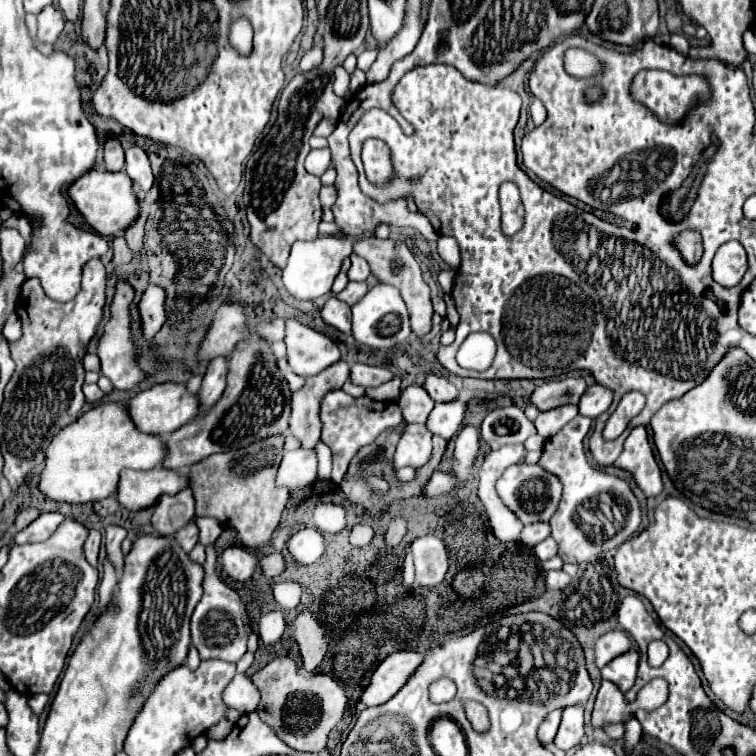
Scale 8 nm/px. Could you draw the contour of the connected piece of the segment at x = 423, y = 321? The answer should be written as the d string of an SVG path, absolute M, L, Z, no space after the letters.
M376 236L372 238L364 238L360 242L354 244L354 252L358 256L364 256L366 262L372 268L372 274L376 274L376 280L382 284L392 284L394 288L400 290L400 296L406 302L408 314L410 314L410 326L416 338L426 336L432 330L432 316L434 316L434 308L432 308L432 296L430 296L430 288L428 284L422 280L422 270L412 254L412 250L398 240L380 240Z

